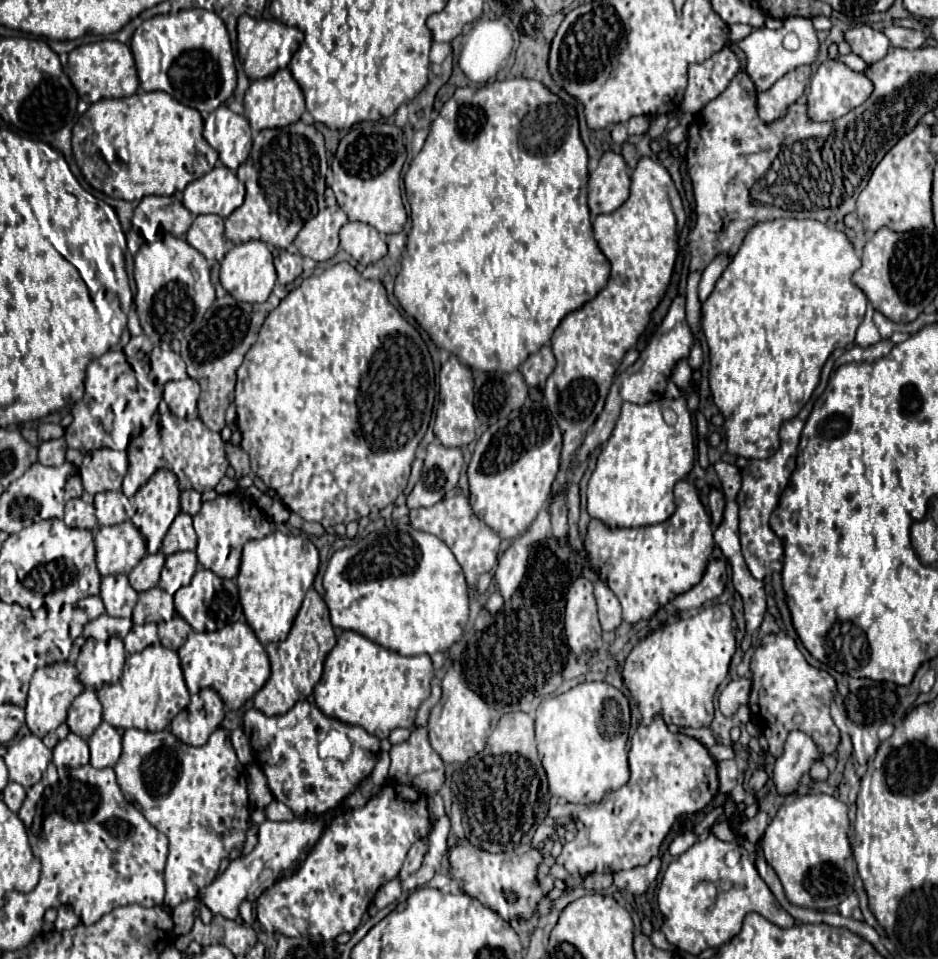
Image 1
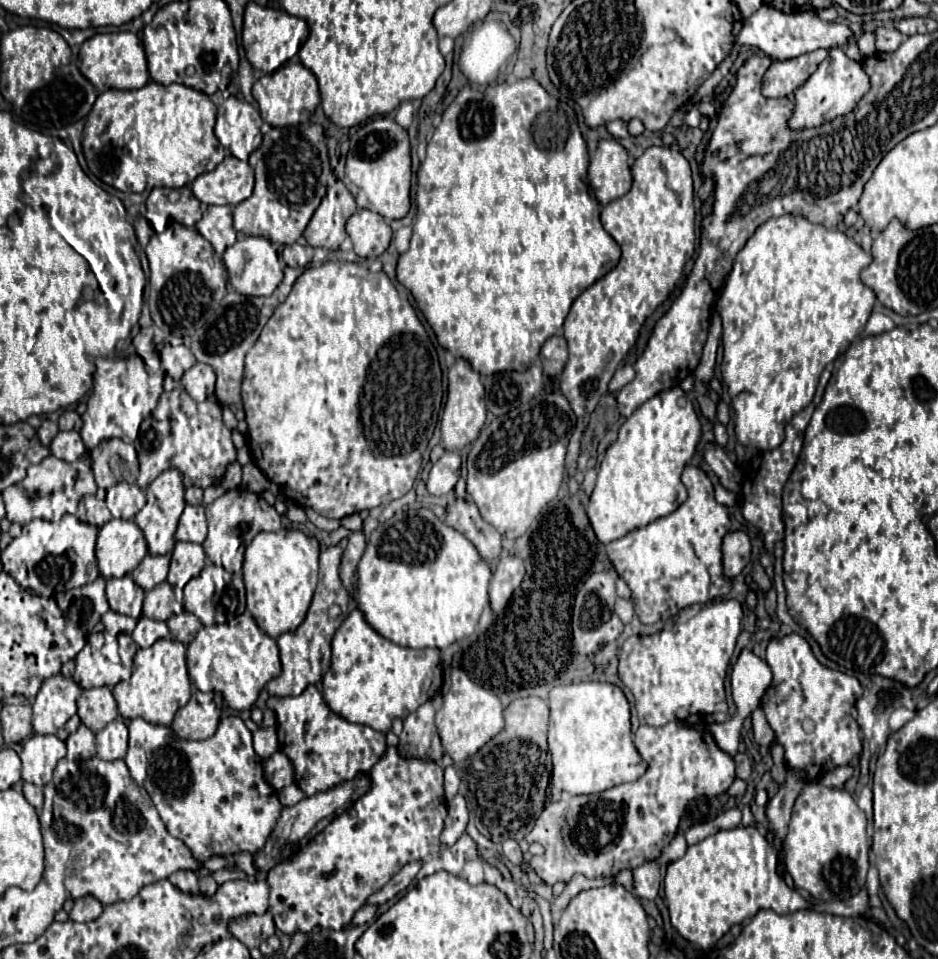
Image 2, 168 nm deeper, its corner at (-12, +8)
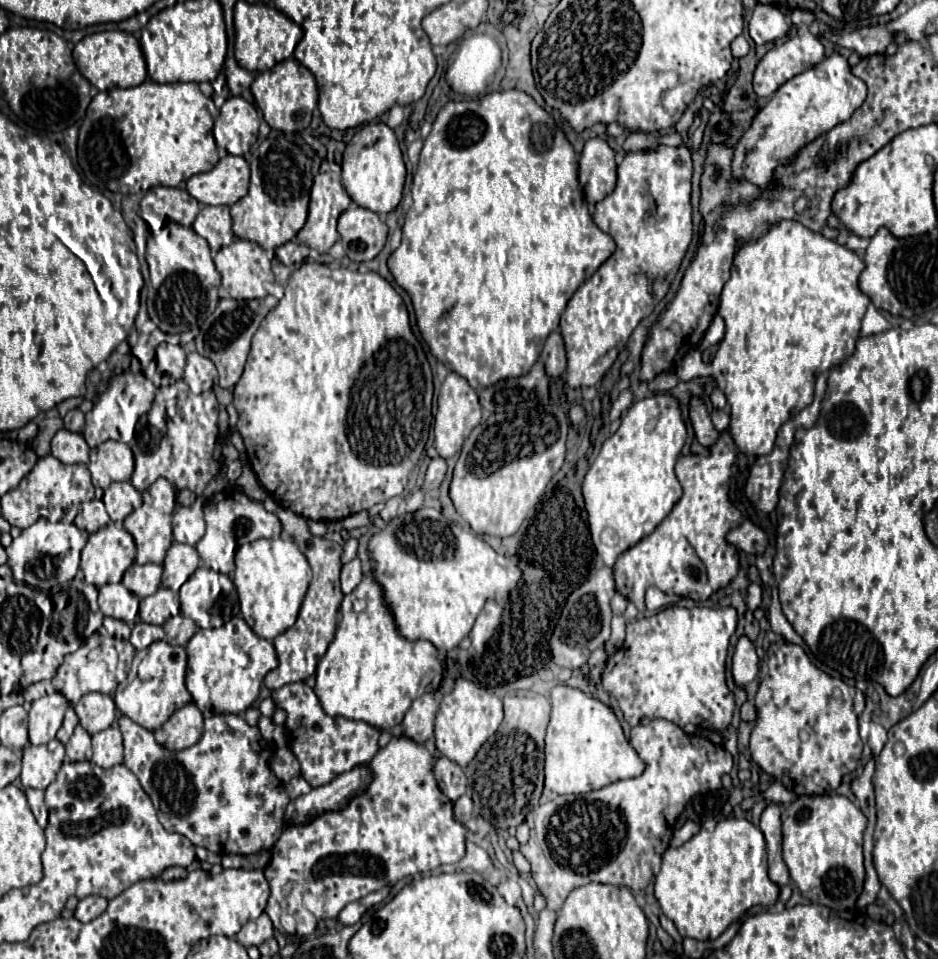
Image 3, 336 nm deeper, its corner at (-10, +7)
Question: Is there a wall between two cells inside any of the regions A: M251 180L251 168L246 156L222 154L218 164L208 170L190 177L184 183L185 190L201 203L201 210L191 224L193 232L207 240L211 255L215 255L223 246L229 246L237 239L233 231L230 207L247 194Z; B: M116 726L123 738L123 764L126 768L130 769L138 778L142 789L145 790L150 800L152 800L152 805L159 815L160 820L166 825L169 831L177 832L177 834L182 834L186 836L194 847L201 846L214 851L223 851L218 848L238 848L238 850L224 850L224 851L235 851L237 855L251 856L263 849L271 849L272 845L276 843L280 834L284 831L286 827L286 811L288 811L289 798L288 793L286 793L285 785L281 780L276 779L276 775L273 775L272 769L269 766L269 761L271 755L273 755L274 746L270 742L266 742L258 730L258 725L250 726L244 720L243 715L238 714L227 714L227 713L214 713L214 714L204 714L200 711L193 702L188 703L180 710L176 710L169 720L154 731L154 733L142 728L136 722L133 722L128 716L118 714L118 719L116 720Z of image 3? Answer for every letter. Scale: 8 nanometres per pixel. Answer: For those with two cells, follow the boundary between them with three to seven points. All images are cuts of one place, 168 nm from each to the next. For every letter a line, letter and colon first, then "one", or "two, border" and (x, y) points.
A: two, border (201, 205), (224, 204), (229, 207)
B: two, border (206, 715), (198, 739), (183, 749), (170, 750), (164, 747), (153, 737), (153, 733)

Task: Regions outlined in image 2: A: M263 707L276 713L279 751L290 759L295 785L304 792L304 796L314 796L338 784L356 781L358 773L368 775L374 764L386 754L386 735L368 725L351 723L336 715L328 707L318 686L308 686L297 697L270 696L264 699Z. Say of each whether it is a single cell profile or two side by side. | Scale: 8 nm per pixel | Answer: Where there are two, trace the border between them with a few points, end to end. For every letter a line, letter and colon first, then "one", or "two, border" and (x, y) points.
A: one

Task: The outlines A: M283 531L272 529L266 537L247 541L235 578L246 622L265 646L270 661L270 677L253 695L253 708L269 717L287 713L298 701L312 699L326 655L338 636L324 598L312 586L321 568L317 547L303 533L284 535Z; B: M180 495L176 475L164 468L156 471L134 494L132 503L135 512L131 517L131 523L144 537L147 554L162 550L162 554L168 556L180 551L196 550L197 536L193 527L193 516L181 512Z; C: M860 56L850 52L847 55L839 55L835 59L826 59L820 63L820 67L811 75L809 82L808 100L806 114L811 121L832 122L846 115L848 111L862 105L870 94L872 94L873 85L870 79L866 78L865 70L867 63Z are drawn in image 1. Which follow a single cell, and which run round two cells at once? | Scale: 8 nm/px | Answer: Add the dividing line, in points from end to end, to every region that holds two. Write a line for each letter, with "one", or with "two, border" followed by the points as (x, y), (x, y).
A: two, border (312, 587), (304, 594), (286, 636), (279, 641), (269, 642), (265, 646)
B: two, border (180, 511), (173, 518), (163, 536), (161, 549)
C: two, border (836, 60), (841, 60), (857, 72), (864, 72)

